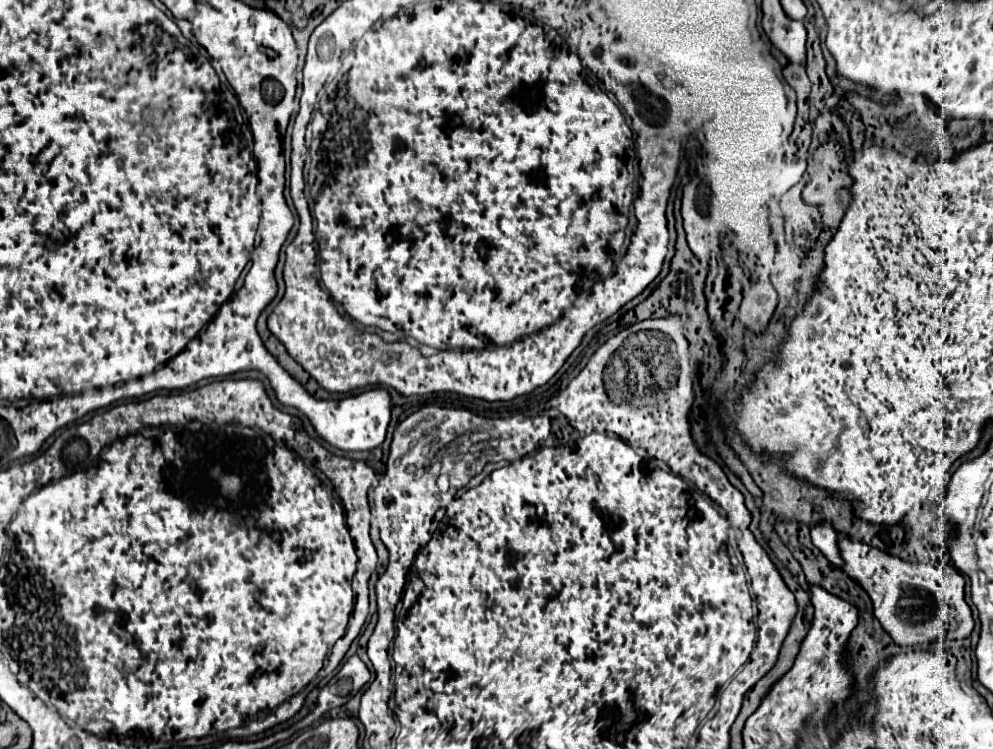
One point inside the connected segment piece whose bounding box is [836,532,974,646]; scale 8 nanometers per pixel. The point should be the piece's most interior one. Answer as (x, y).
(916, 603)

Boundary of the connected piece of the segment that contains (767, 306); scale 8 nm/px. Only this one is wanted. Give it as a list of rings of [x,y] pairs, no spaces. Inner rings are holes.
[[[756,282],[744,290],[744,298],[740,304],[740,322],[748,332],[760,334],[772,320],[778,298],[776,290],[770,282]]]

